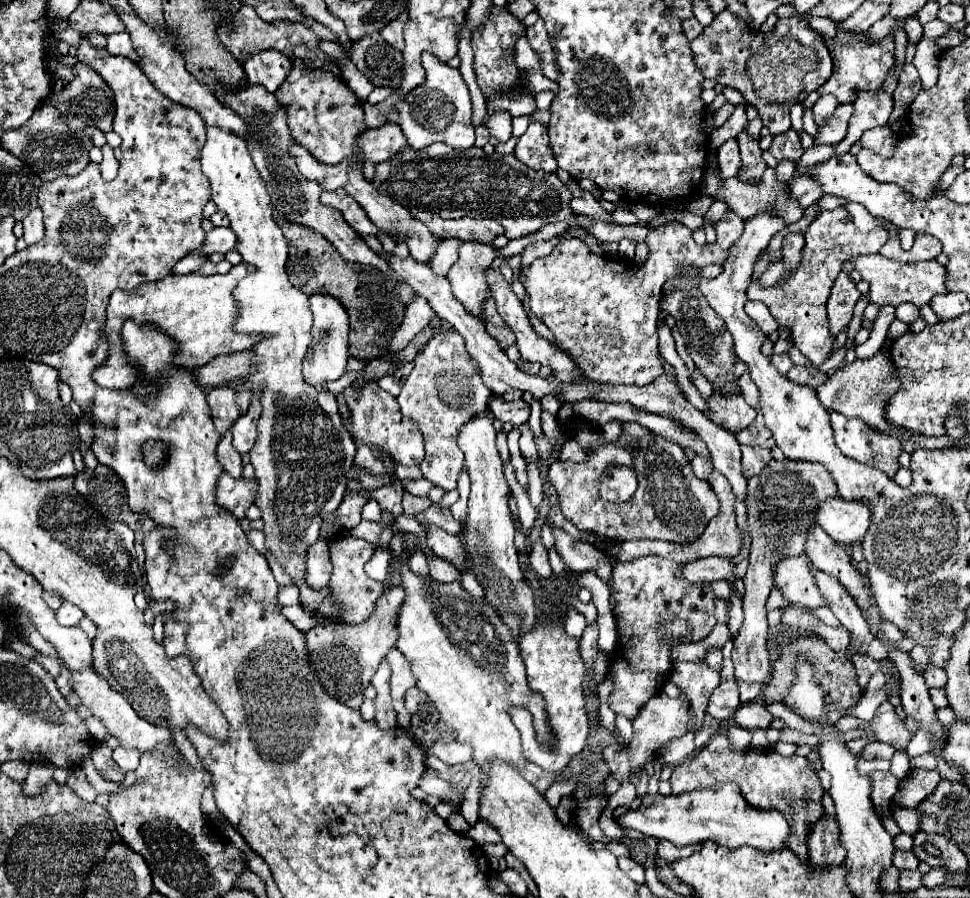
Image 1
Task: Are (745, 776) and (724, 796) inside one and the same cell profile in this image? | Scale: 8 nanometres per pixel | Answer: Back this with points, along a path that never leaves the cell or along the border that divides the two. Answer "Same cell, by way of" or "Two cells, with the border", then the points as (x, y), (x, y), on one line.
Two cells, with the border (671, 793), (680, 795), (681, 793), (718, 786), (719, 783), (735, 782), (741, 788), (741, 793), (748, 804), (761, 809), (777, 808), (785, 814)

